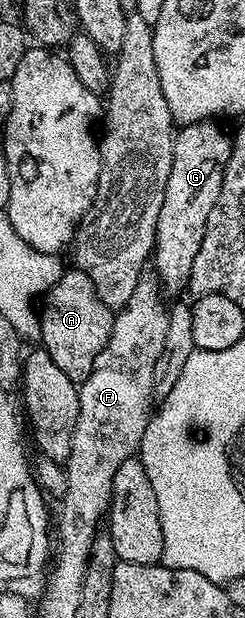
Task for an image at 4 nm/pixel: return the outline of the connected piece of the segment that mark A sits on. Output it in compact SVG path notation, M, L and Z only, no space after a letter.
M72 266L61 271L54 286L43 297L40 313L39 343L54 358L54 363L66 374L66 378L82 382L90 378L98 354L106 346L112 329L113 309L98 298L94 282L80 268Z

